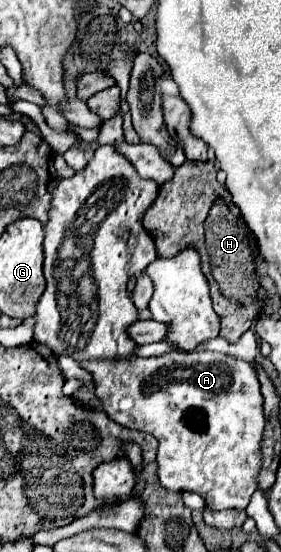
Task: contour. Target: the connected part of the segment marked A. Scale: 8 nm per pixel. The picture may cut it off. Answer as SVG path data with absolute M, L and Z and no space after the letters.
M173 351L163 357L147 357L147 359L137 359L137 361L95 361L95 365L83 365L83 369L91 371L97 385L99 393L97 397L105 405L105 413L119 425L137 429L143 433L151 433L159 439L159 451L157 451L157 461L159 461L159 481L163 481L165 489L169 491L195 491L203 495L207 501L207 509L245 509L251 501L253 491L257 489L257 475L263 465L263 429L265 429L265 415L263 415L263 397L259 391L259 379L255 375L255 369L251 363L243 359L235 359L231 355L215 353L215 351L201 351L201 353L189 353L189 351Z

